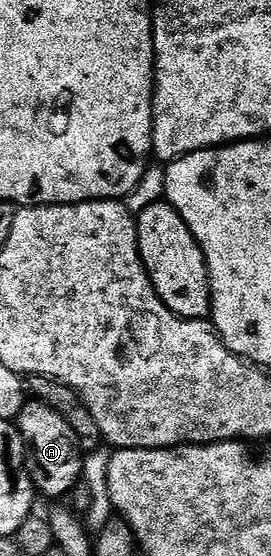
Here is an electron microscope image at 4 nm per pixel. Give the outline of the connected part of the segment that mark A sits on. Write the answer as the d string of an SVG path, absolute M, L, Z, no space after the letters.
M34 397L23 406L16 426L26 446L26 468L30 470L30 480L34 483L35 492L39 496L47 495L50 499L58 499L61 495L69 496L83 478L84 452L80 449L76 433L72 433L68 421L64 421L64 417L56 413L56 409L48 409L41 398Z

